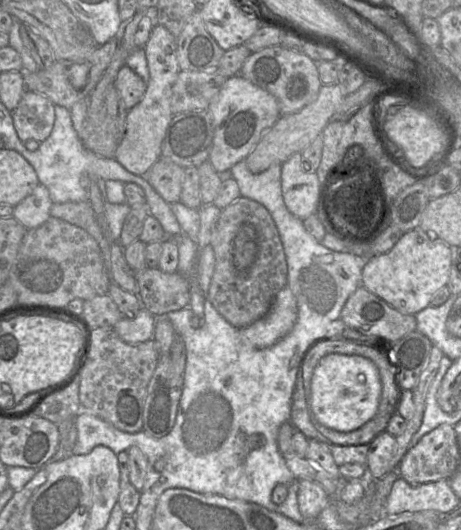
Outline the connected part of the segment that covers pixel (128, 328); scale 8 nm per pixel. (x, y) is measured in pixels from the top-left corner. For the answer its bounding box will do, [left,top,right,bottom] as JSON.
[113,307,156,344]

